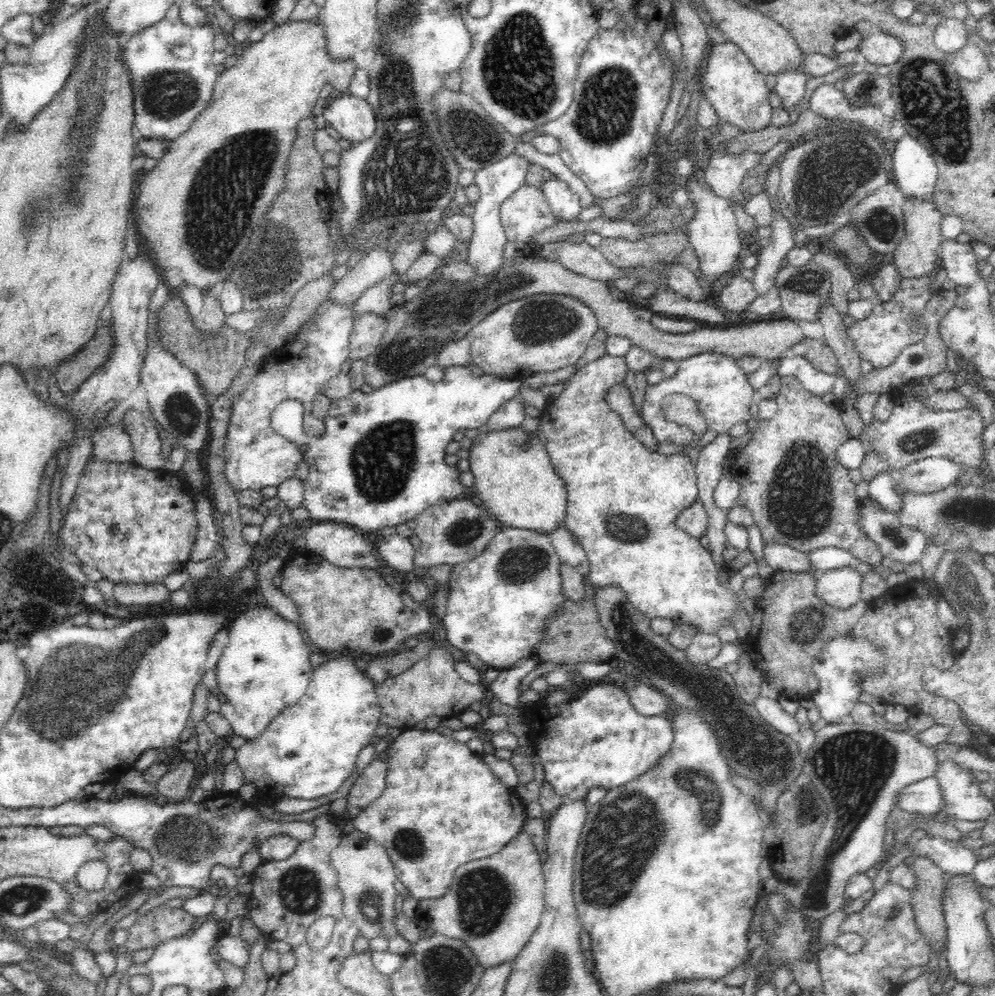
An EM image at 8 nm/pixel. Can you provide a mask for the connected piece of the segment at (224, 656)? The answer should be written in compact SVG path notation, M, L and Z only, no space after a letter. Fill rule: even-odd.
M249 606L245 611L239 610L229 624L229 642L220 655L216 667L216 680L220 692L226 696L219 713L228 719L233 733L244 740L253 740L260 736L272 716L276 716L282 708L296 704L308 690L310 678L315 666L310 662L310 647L304 641L297 623L292 623L280 616L280 613L268 606Z

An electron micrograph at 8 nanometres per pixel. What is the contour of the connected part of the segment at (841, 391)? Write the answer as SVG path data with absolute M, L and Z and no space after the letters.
M802 356L782 357L776 370L777 377L794 376L804 386L808 393L820 397L833 394L837 404L848 400L849 386L847 380L839 375L826 374L812 366L810 361Z

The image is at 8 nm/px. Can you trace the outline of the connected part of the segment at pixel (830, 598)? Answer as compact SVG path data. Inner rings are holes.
M850 567L829 569L817 578L816 595L834 608L847 609L860 602L862 573Z

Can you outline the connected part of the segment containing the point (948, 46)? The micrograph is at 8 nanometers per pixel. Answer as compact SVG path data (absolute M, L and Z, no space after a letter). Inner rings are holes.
M950 15L948 18L942 19L934 28L934 44L949 56L952 52L956 52L962 46L970 43L969 30L970 28L966 26L964 21Z

